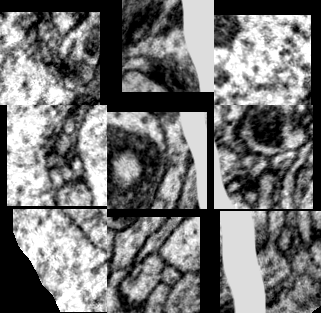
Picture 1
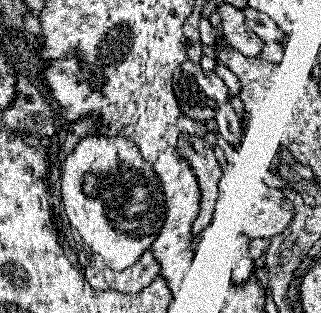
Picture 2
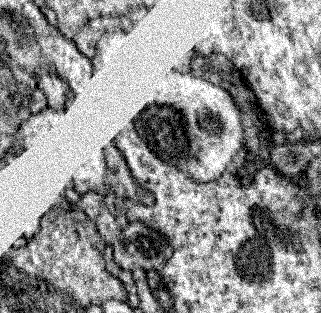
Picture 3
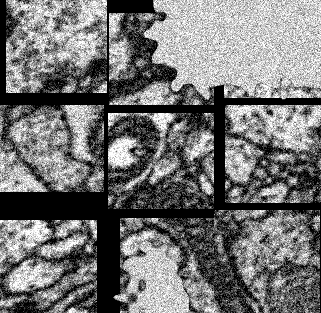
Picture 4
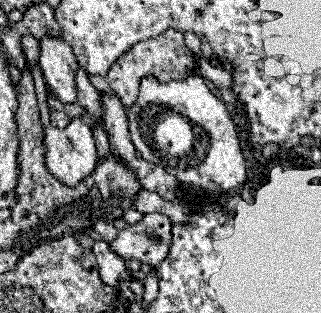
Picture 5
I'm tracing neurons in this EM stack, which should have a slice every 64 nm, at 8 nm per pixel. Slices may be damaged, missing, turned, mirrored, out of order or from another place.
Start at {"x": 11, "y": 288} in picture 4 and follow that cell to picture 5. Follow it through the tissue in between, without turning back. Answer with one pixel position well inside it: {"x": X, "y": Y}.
{"x": 58, "y": 63}

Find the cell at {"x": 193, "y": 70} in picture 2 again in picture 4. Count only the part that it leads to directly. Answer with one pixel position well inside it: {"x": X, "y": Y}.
{"x": 239, "y": 157}

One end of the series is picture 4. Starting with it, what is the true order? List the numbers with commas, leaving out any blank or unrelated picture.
4, 5, 1, 2, 3

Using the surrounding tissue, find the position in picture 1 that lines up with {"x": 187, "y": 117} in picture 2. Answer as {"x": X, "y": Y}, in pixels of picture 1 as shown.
{"x": 245, "y": 141}

